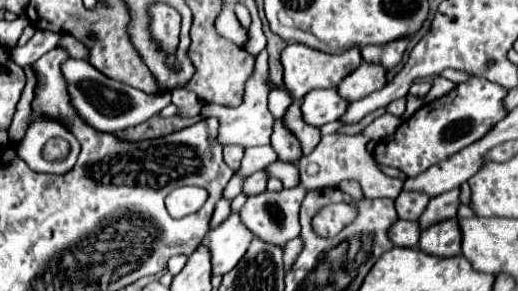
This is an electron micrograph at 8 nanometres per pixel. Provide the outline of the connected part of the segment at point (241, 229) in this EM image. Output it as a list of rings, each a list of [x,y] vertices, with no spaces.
[[[232,213],[220,227],[208,233],[208,249],[212,253],[212,275],[226,275],[244,257],[252,233]]]

